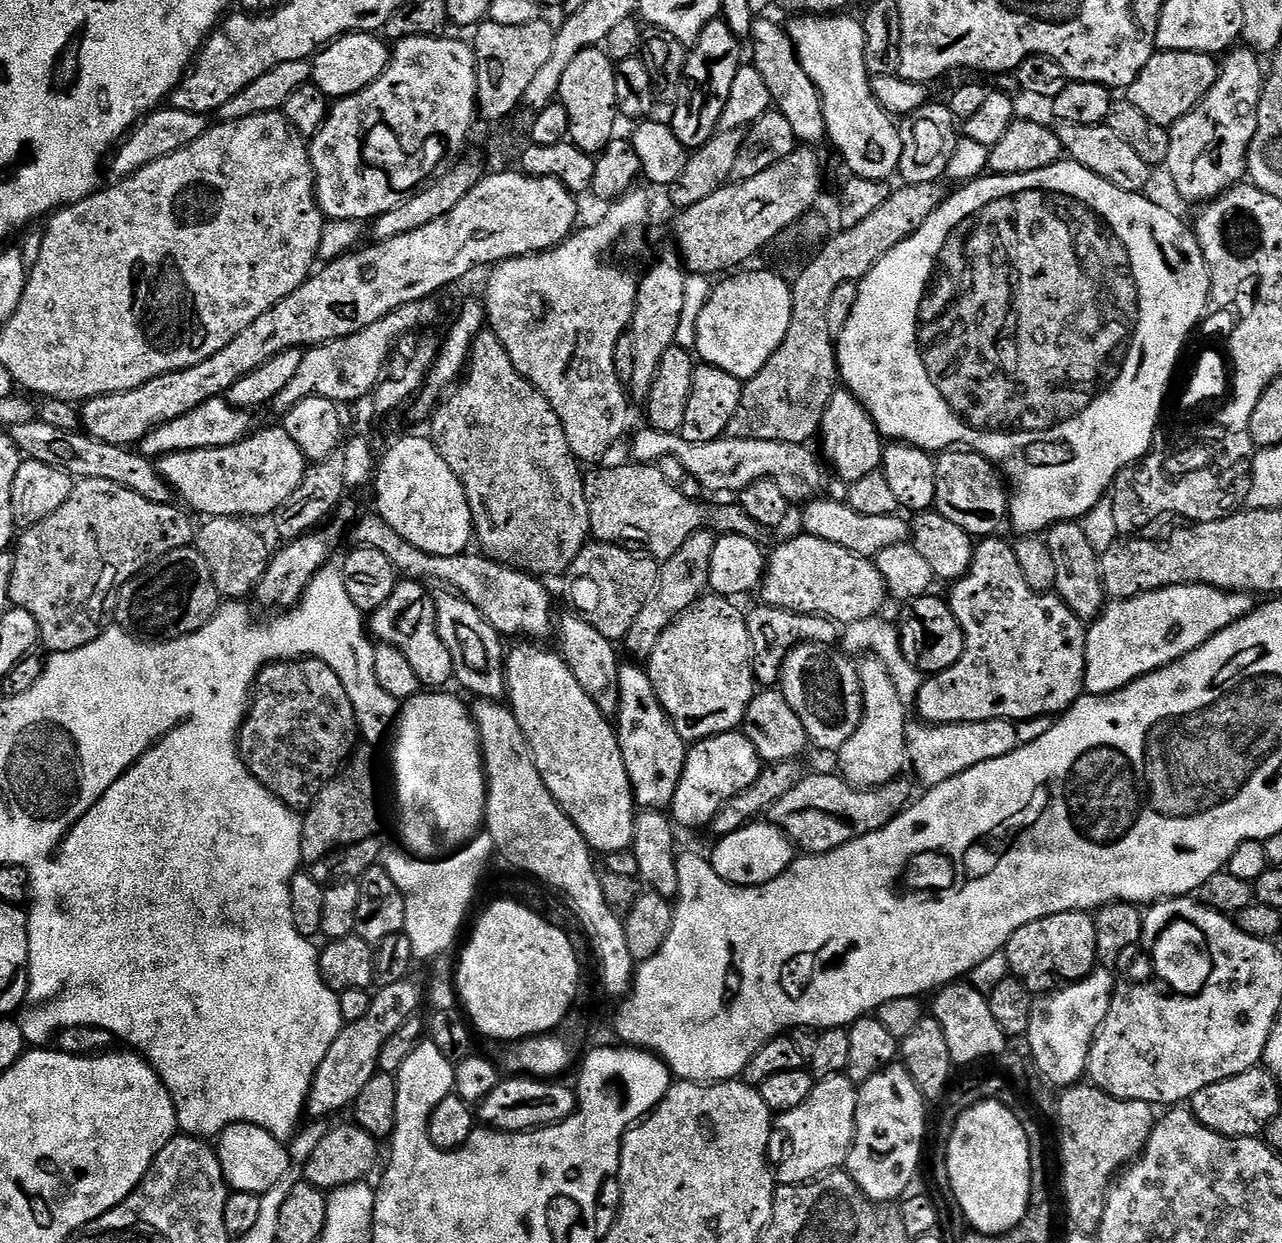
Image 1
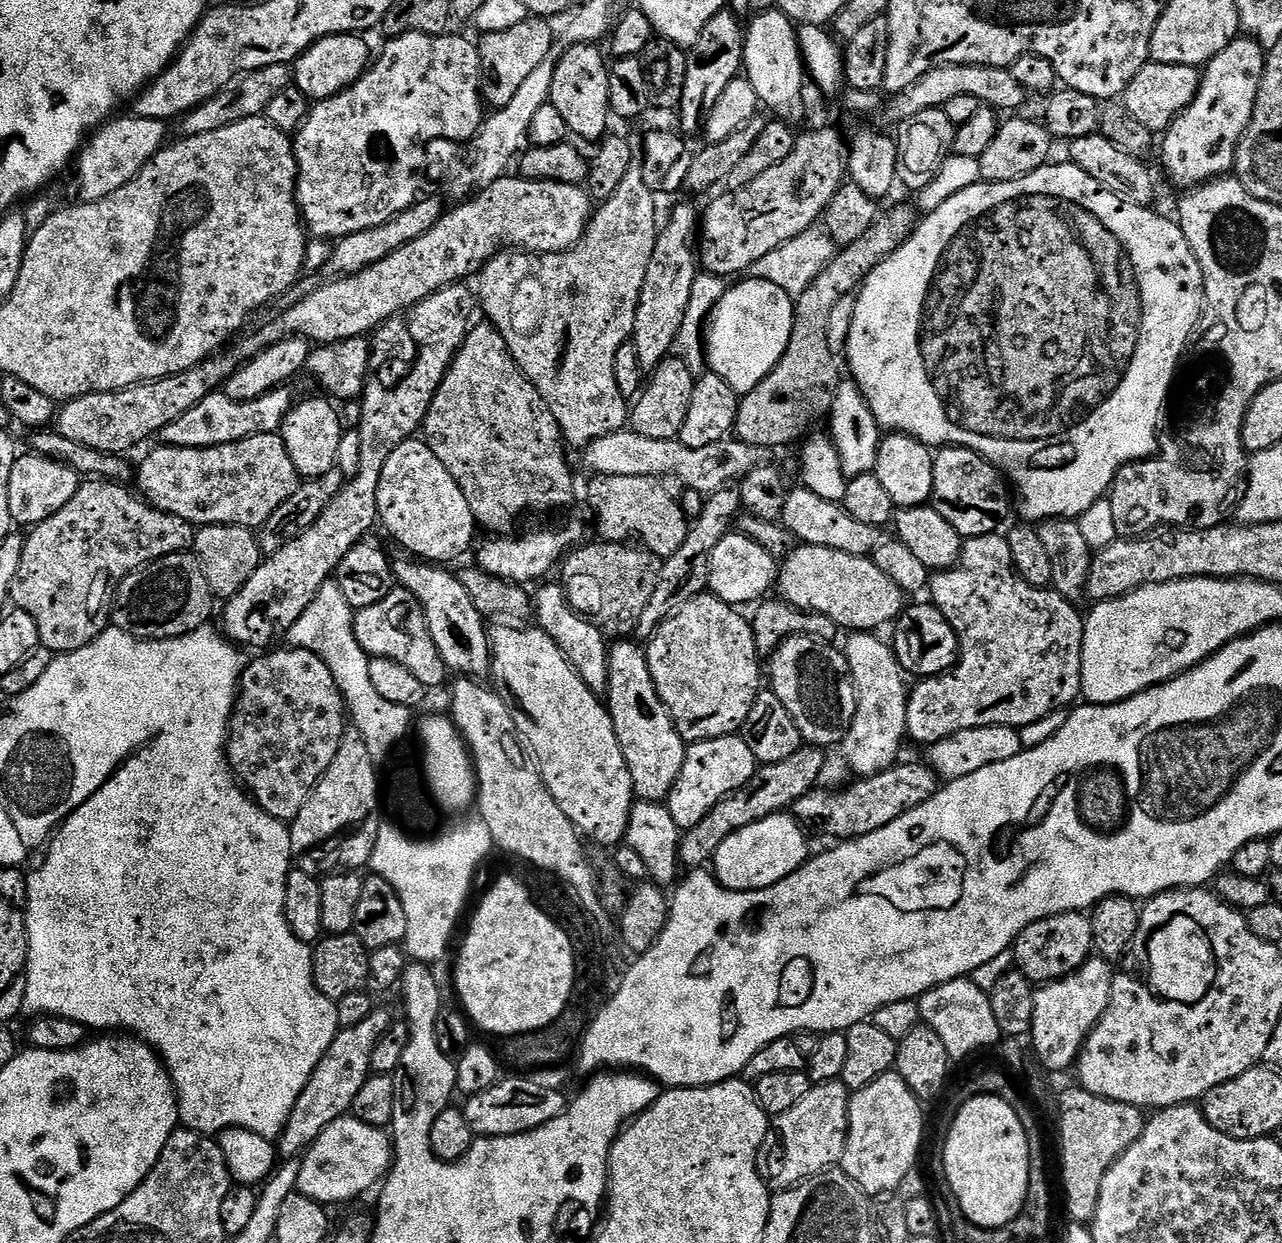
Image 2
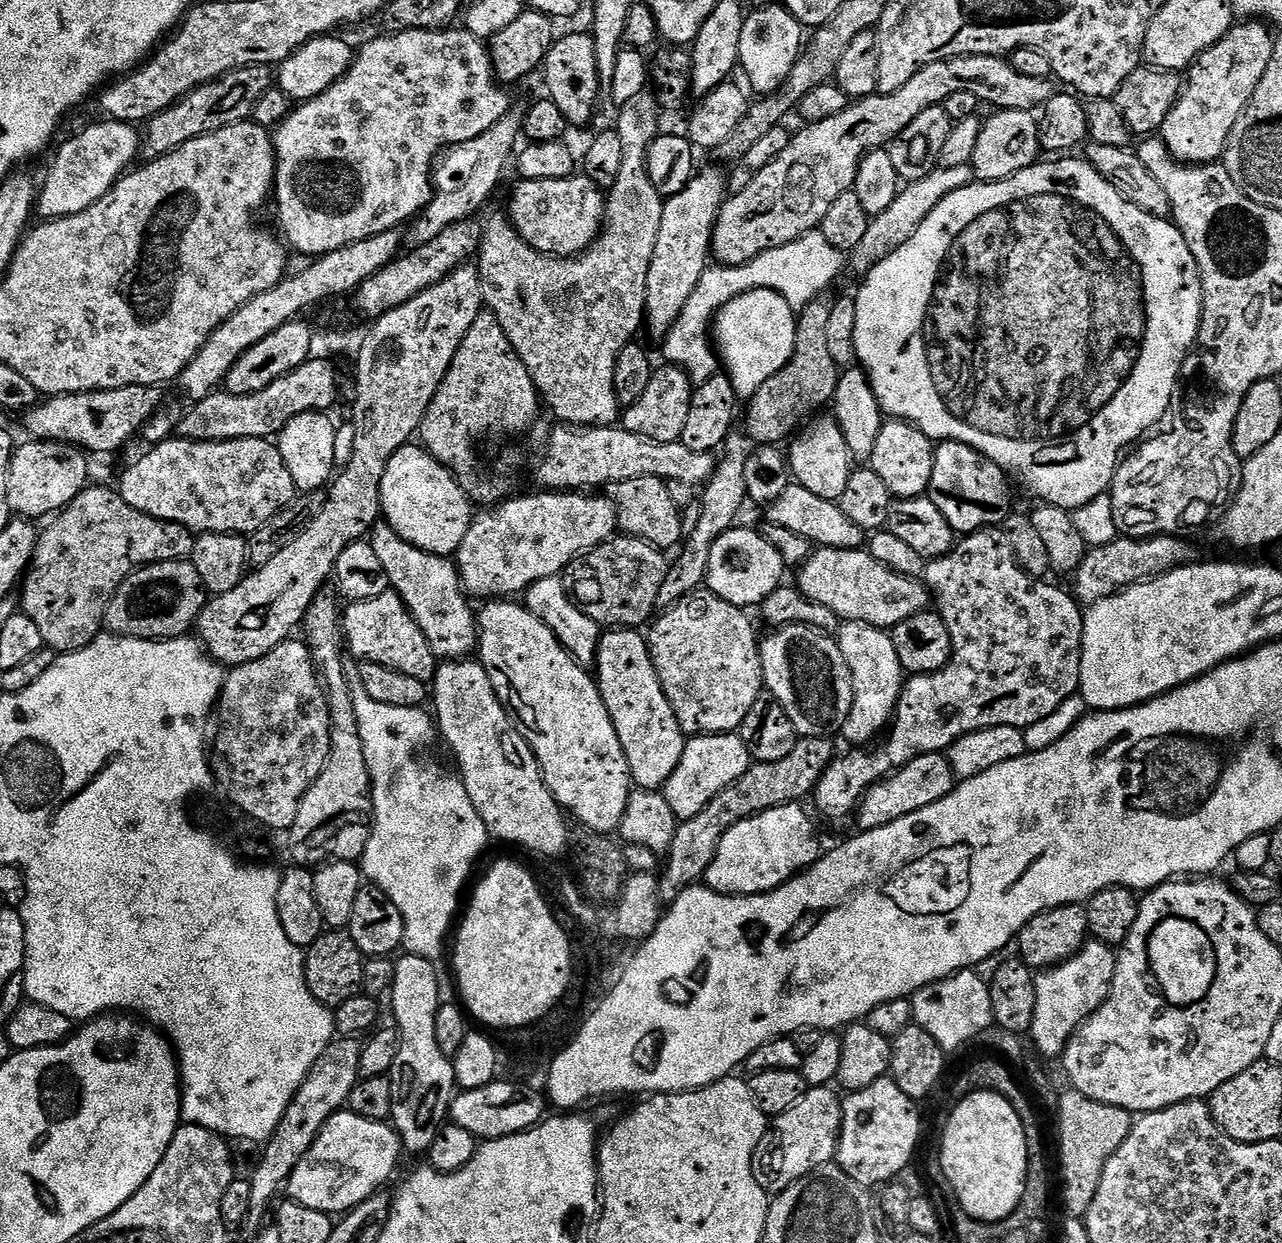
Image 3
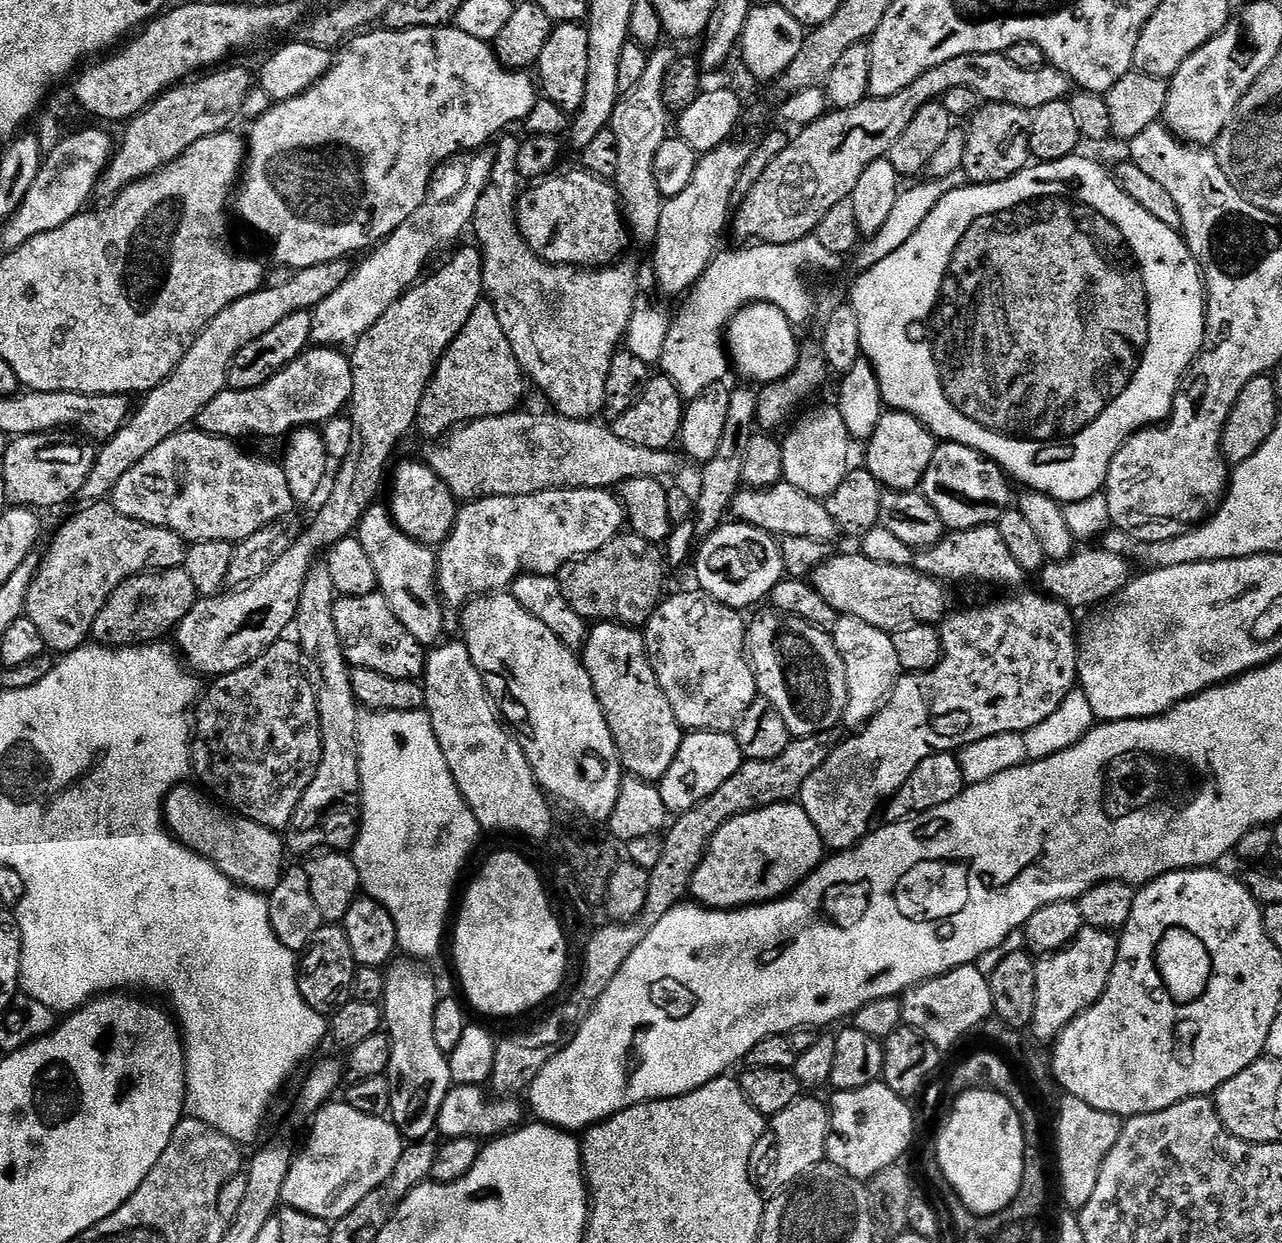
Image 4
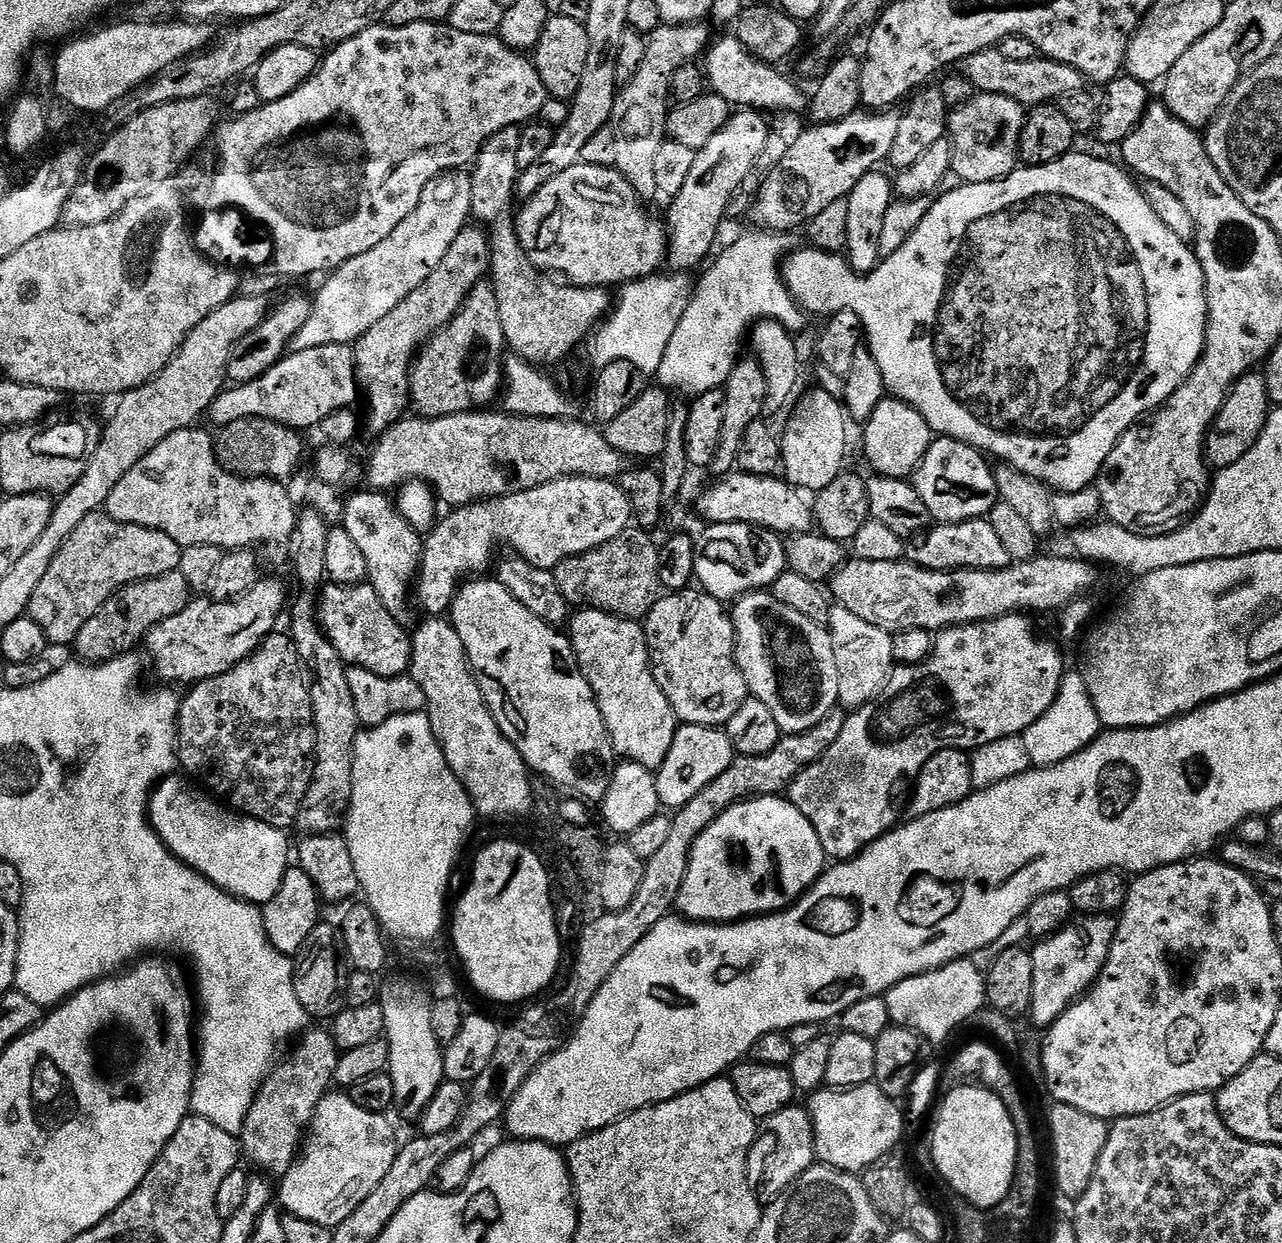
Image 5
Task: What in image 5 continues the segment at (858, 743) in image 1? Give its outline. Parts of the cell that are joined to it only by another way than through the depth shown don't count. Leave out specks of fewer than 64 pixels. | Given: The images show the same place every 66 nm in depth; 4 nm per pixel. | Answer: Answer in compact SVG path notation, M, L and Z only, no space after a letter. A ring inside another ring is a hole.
M839 606L831 609L826 627L832 633L834 662L838 662L839 707L855 710L871 704L878 699L886 682L892 677L896 664L892 645L893 633L883 632L878 626L870 626L870 622L862 622L858 614L850 614L850 610Z

